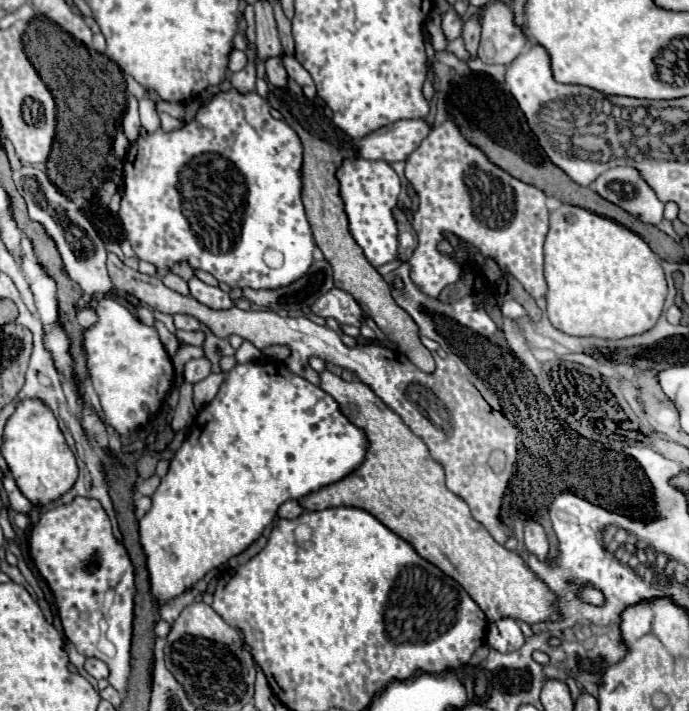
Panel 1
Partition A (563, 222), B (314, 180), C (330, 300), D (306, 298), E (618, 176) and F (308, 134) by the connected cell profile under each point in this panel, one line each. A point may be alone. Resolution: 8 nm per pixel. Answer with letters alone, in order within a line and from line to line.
A
B F
C
D
E

